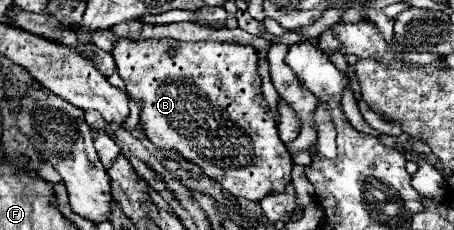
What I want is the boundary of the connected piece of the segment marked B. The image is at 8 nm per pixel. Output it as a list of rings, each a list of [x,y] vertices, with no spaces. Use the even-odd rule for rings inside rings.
[[[117,38],[111,54],[127,94],[143,102],[141,126],[157,148],[181,152],[183,158],[195,162],[213,182],[221,184],[233,196],[253,202],[259,202],[269,192],[281,192],[291,182],[293,160],[277,134],[277,124],[267,102],[259,96],[261,78],[257,74],[255,48],[227,42],[177,42],[169,38],[133,42]],[[169,46],[175,48],[175,56],[167,54]]]

